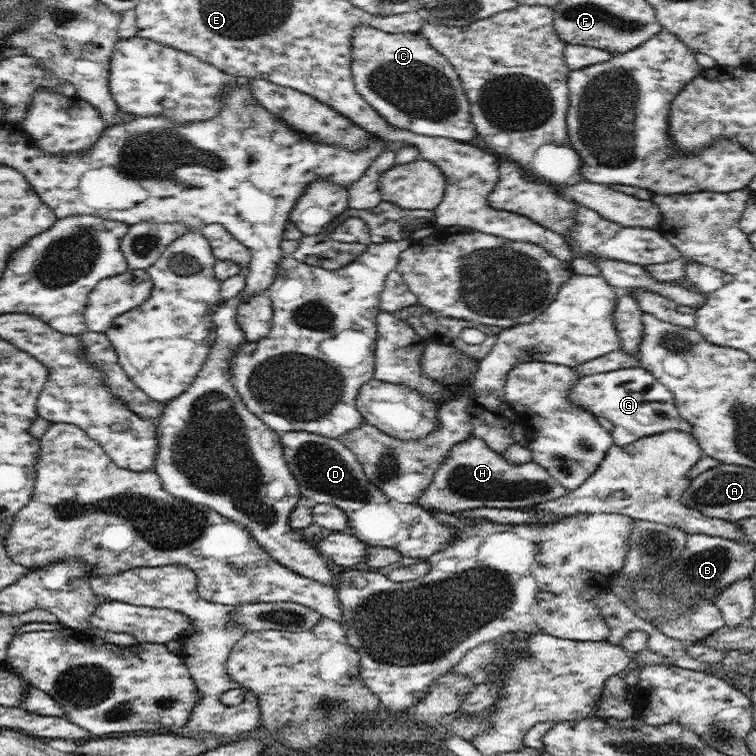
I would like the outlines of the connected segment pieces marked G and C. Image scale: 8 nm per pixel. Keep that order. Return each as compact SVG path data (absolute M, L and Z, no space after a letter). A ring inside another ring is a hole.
M639 366L584 376L571 388L571 399L596 418L602 416L612 422L614 428L610 434L614 445L620 447L630 445L640 438L662 434L661 432L667 430L681 430L687 432L686 434L692 434L691 424L680 416L671 390L658 382L648 370L643 370Z
M370 24L355 26L351 73L356 90L391 127L466 143L477 136L461 78L421 31L388 34Z

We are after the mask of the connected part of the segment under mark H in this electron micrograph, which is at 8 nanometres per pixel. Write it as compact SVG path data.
M472 436L452 447L449 457L443 462L442 466L439 466L432 483L428 485L417 504L427 510L432 508L433 510L452 513L480 507L531 510L540 503L562 498L565 494L568 494L568 491L553 476L550 476L550 473L543 466L536 464L534 461L526 464L510 464L500 453L494 452L488 447L484 440Z

